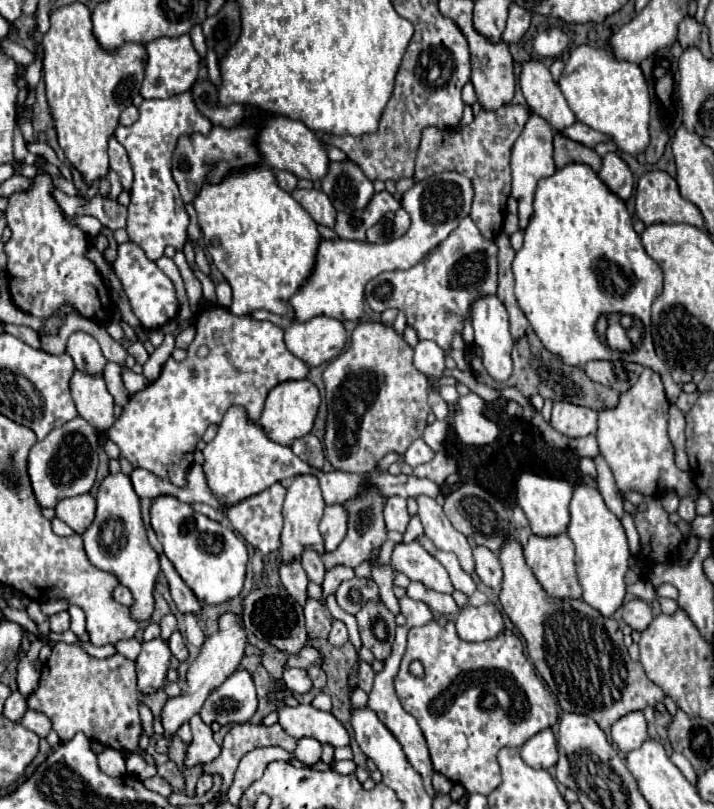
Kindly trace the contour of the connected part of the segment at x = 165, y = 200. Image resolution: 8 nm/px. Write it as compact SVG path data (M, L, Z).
M189 92L171 96L167 100L143 100L139 106L139 120L131 126L117 126L115 136L125 146L135 178L131 186L131 204L127 218L127 234L129 238L145 248L145 254L151 260L163 256L165 246L173 246L177 250L183 248L187 240L189 216L185 212L185 202L181 200L179 188L171 174L171 160L177 140L185 134L203 134L211 132L213 124L203 118L193 100L189 100Z

